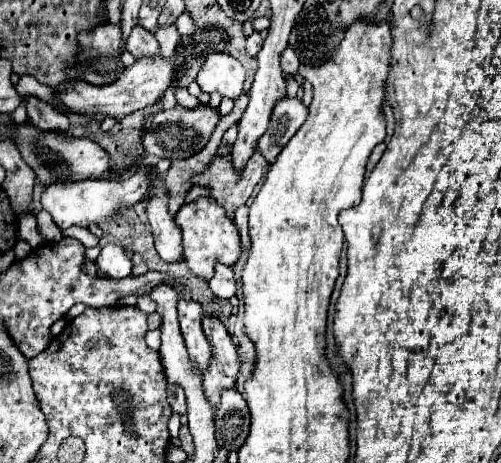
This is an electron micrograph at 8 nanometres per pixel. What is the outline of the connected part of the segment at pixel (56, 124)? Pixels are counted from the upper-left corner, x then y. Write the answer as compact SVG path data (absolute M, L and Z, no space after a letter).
M30 97L24 103L28 109L30 123L34 123L38 129L42 129L42 131L68 131L68 127L70 127L68 117L62 111L54 109L50 103L46 103L38 97Z

